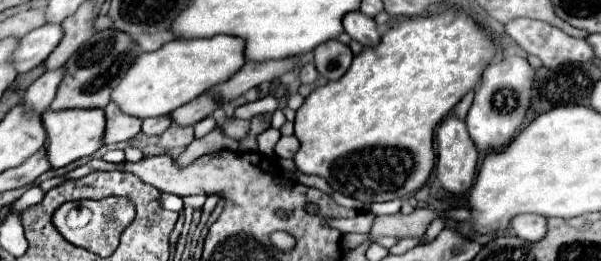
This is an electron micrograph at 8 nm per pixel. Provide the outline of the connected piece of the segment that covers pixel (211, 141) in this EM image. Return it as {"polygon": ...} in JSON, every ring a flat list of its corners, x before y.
{"polygon":[[215,127,215,129,213,129,211,133,207,133,205,137,195,139,195,141,185,149,185,153,183,153,179,159,175,159,175,163,183,167,183,165,189,165,191,161,195,161,195,159,201,157,201,155,219,153,219,151,225,151,225,149,239,149,239,141,229,139,229,137,223,133,223,129]]}

